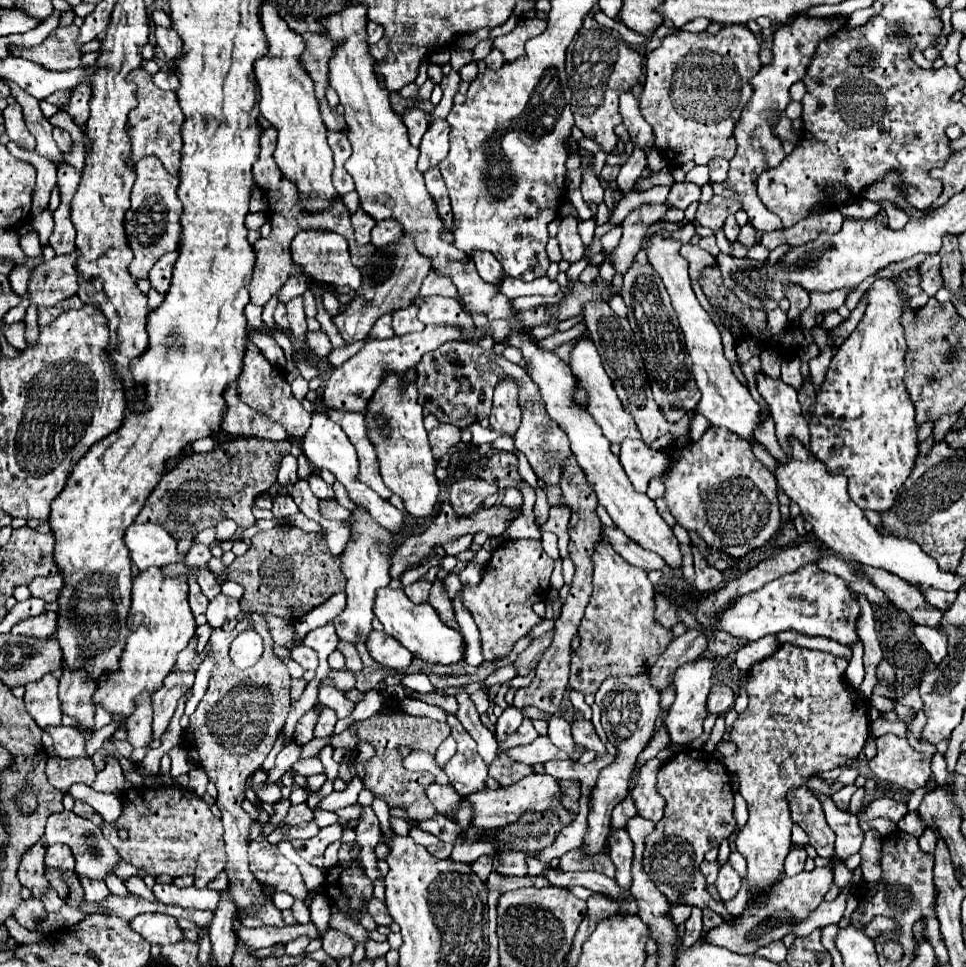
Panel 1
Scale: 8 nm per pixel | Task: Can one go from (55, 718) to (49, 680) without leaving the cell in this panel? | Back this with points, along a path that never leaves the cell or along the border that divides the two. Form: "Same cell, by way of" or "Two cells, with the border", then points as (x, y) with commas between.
Same cell, by way of (54, 699)

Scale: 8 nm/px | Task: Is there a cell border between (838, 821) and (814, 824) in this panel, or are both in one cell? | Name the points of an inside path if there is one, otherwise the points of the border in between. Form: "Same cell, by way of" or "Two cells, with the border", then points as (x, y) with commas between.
Two cells, with the border (816, 796), (816, 799), (820, 802), (822, 811), (824, 812), (825, 820), (828, 822), (830, 829), (834, 831), (836, 836), (835, 856)

